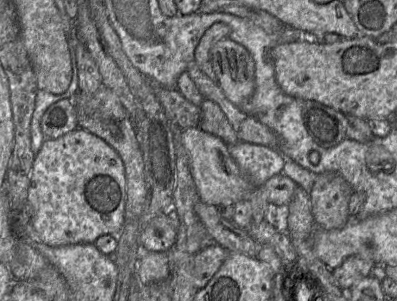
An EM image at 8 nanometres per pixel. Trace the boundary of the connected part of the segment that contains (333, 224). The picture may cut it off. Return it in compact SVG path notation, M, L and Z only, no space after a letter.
M337 173L317 174L309 192L316 226L326 230L344 226L349 221L349 201L354 192L352 186Z

